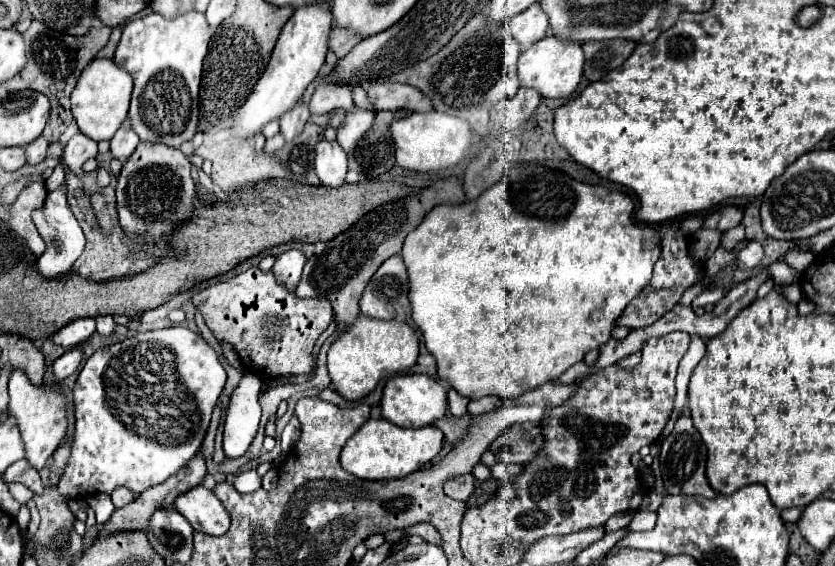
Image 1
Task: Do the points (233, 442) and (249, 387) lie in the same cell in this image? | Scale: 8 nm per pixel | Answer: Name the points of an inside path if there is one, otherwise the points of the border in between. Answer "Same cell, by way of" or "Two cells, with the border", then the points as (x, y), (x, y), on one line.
Same cell, by way of (238, 415)

